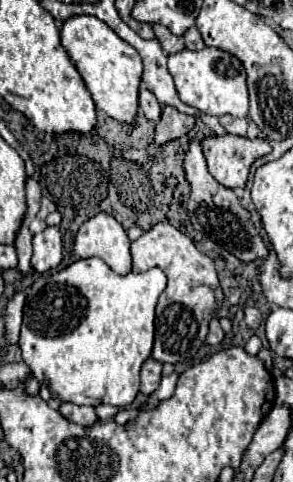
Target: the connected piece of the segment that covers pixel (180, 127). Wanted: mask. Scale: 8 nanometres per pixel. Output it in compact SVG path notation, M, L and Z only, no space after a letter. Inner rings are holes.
M162 107L162 117L156 125L156 137L154 139L158 141L158 145L182 139L188 135L190 129L194 129L194 123L196 123L194 117L184 115L174 107Z

